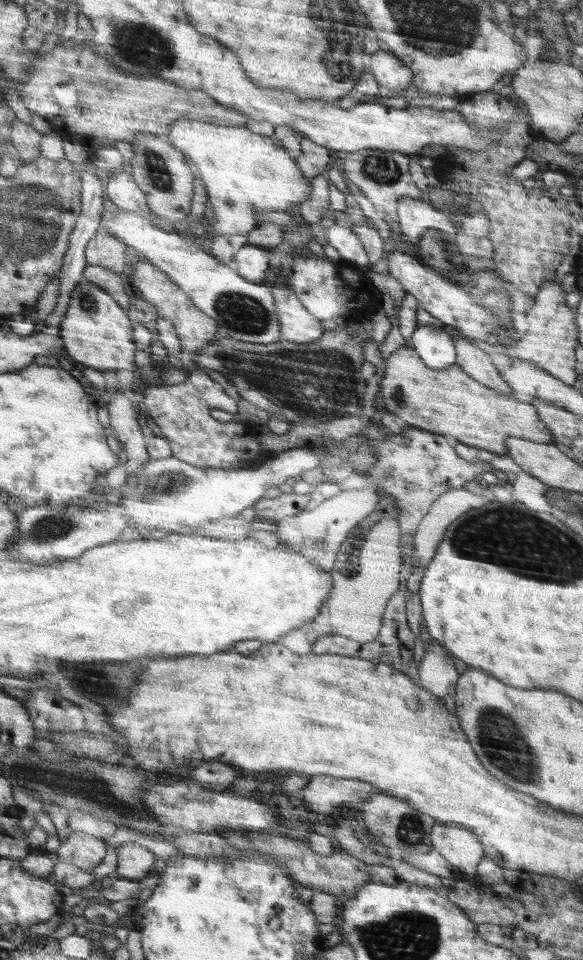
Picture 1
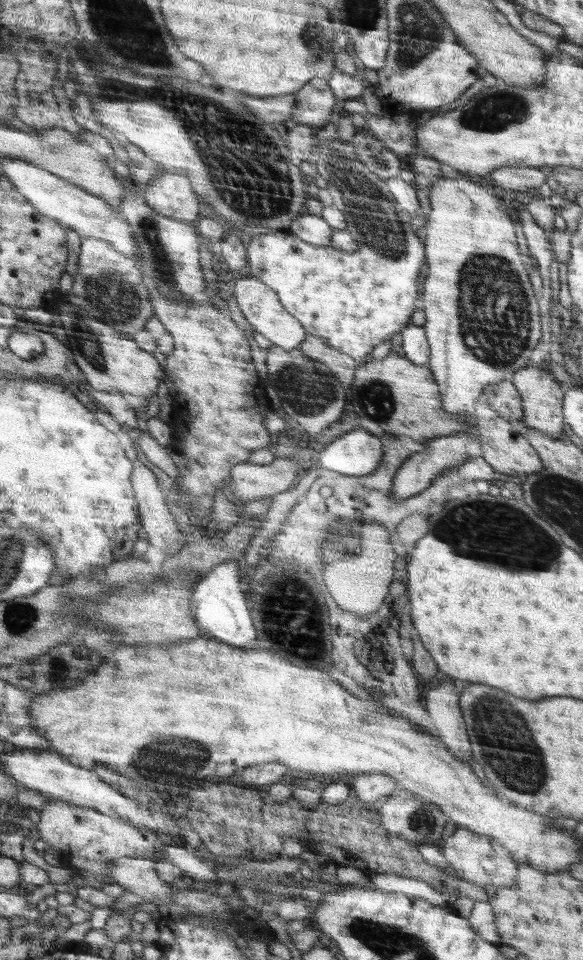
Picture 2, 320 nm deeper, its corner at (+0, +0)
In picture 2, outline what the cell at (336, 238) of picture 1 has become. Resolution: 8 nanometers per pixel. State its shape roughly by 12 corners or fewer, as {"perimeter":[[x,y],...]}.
{"perimeter":[[308,212],[287,231],[308,244],[328,247],[334,229]]}

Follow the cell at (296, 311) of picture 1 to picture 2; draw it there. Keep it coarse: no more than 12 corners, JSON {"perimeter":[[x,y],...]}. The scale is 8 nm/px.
{"perimeter":[[245,273],[232,276],[244,318],[283,350],[304,342],[304,327],[276,292]]}

